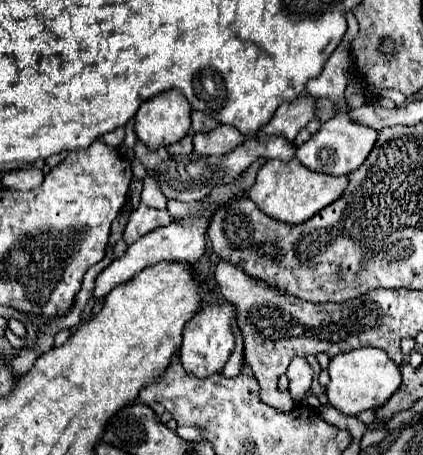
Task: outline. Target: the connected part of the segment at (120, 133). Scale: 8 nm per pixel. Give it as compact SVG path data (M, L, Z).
M124 127L114 129L114 131L106 133L106 135L102 135L102 141L104 141L106 145L110 145L110 147L118 147L118 145L122 145L122 141L124 141Z

